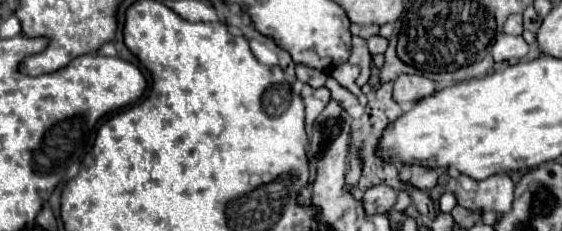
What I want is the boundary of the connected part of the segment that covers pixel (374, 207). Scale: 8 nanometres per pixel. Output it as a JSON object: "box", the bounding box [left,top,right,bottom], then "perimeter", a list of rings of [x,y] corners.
{"box":[361,186,397,214],"perimeter":[[[373,186],[367,192],[363,192],[361,202],[365,208],[365,214],[387,214],[397,200],[397,192],[389,186]]]}

